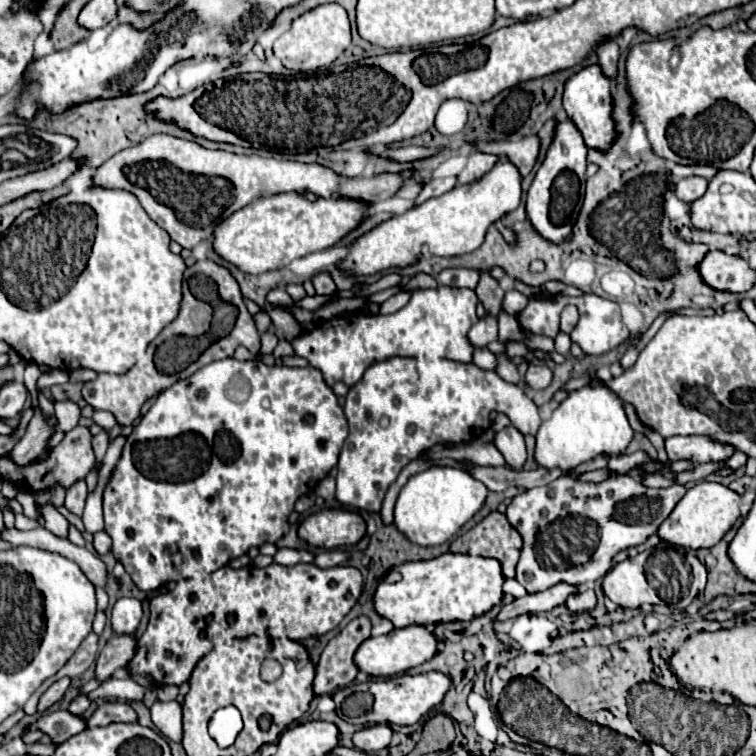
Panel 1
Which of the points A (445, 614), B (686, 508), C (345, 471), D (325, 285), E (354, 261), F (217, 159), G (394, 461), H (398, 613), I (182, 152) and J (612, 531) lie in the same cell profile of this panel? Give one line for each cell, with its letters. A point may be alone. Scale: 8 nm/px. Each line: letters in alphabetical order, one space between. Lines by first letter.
A H
B
C G
D
E
F I
J

